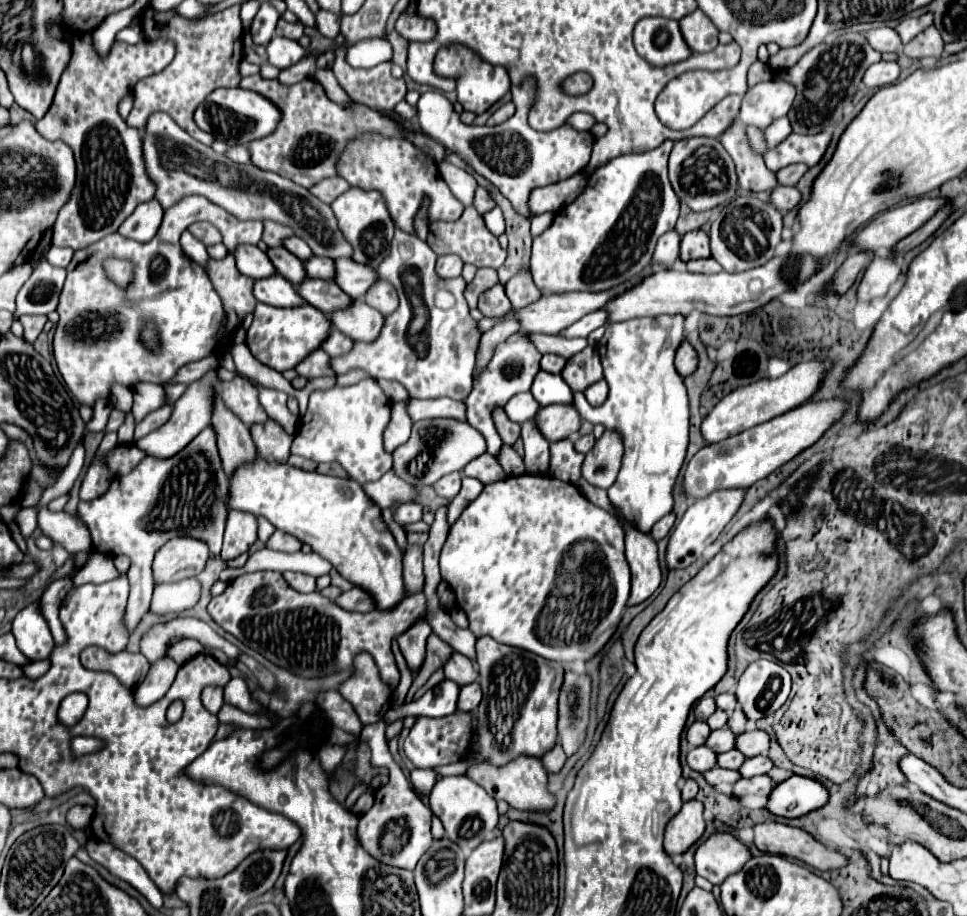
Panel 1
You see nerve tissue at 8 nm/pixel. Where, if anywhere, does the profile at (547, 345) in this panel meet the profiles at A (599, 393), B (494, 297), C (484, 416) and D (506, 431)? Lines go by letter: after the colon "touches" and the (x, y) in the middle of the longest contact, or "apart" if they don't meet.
A: apart
B: apart
C: touches (532, 343)
D: apart

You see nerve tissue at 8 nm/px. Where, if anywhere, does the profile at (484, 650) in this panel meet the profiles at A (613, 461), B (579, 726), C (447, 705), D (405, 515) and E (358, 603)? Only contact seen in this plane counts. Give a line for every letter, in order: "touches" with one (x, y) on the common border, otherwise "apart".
A: apart
B: touches (557, 703)
C: apart
D: apart
E: apart

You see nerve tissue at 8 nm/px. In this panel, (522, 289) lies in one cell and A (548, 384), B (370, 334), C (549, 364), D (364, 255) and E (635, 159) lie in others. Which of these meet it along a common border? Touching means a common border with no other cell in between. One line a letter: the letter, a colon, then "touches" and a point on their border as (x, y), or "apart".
A: apart
B: apart
C: apart
D: apart
E: touches (535, 282)

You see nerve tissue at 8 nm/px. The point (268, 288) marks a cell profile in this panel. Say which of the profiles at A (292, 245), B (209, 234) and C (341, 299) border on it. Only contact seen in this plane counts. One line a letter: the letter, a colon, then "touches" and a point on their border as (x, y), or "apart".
A: apart
B: apart
C: touches (299, 294)

